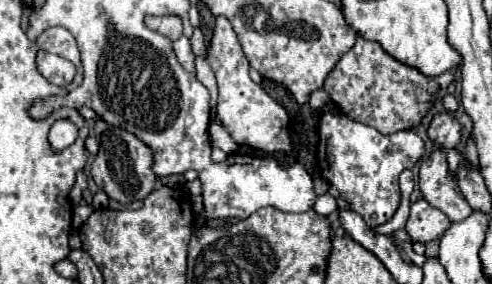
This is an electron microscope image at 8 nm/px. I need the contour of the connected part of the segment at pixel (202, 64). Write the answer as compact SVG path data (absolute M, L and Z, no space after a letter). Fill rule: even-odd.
M197 58L195 60L195 68L197 68L199 82L209 90L209 94L211 94L211 106L215 108L215 104L217 104L217 82L215 82L213 70L211 70L211 66L209 66L209 62L205 58Z

